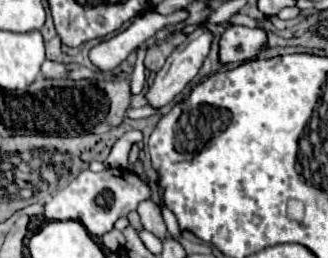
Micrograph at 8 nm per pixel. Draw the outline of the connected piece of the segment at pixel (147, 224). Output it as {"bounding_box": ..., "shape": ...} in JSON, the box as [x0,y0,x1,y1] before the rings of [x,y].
{"bounding_box":[138,200,166,238],"shape":[[[146,200],[146,202],[140,202],[138,204],[138,214],[140,214],[140,220],[142,220],[142,226],[146,230],[150,230],[152,234],[156,234],[158,238],[164,238],[166,234],[166,224],[160,216],[160,206],[152,200]]]}

